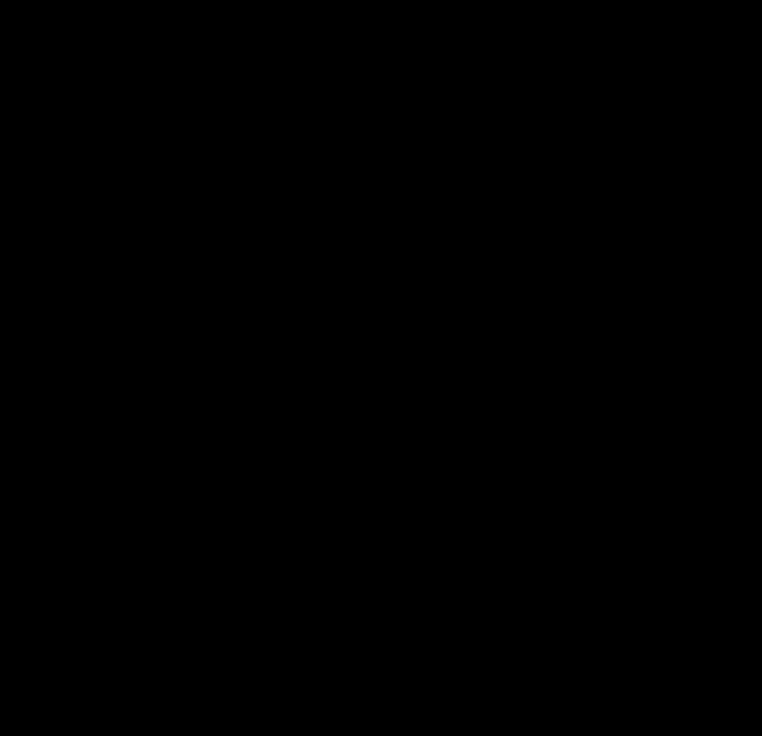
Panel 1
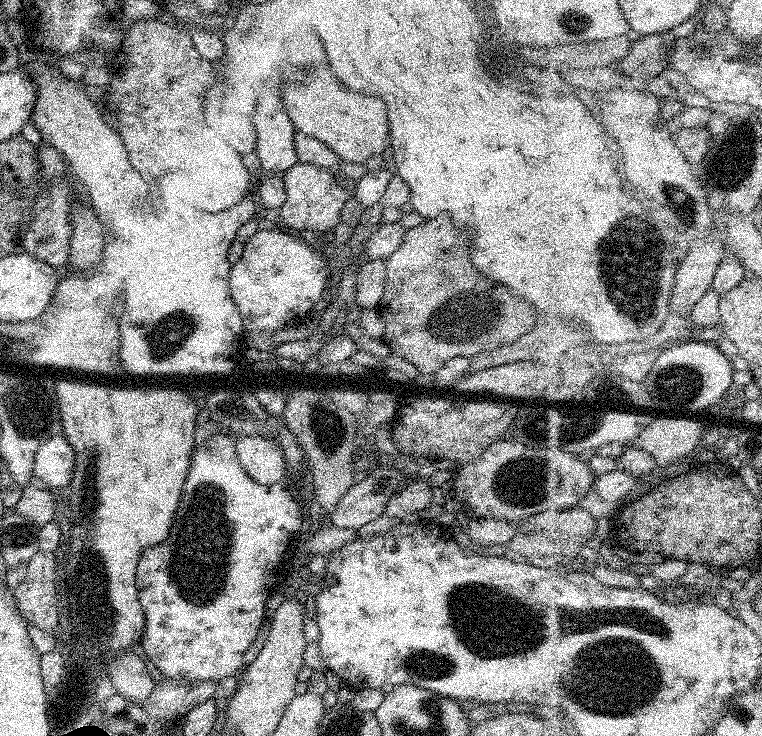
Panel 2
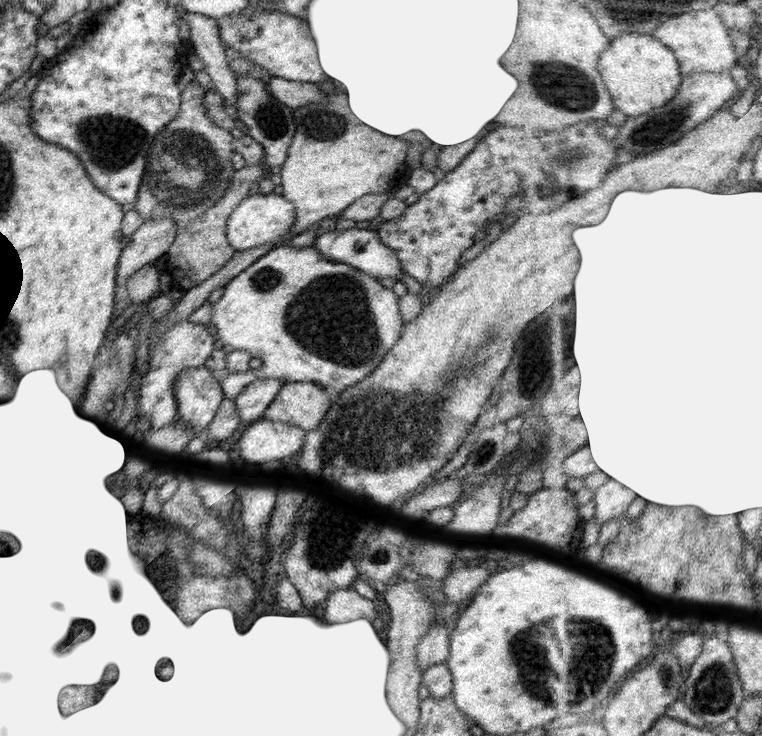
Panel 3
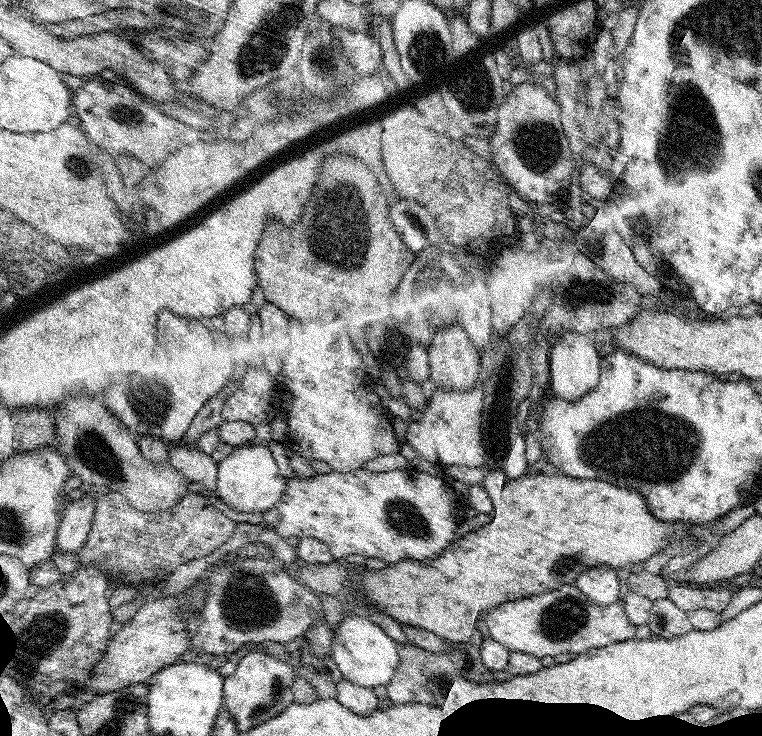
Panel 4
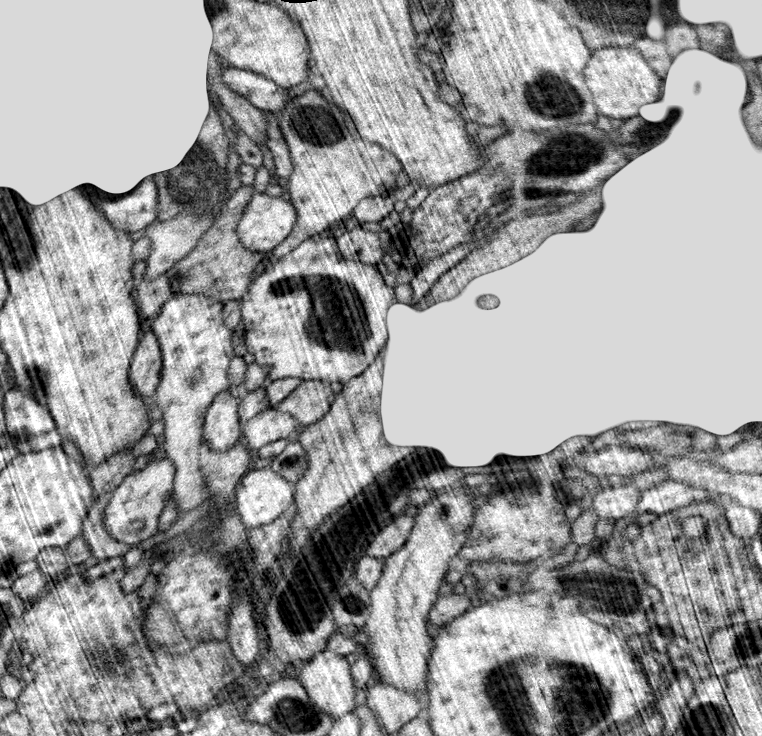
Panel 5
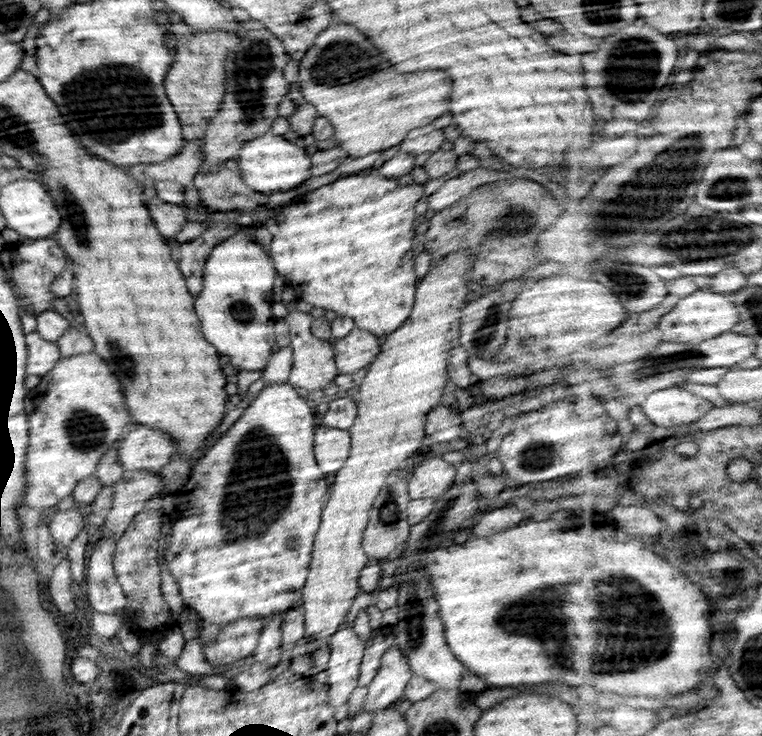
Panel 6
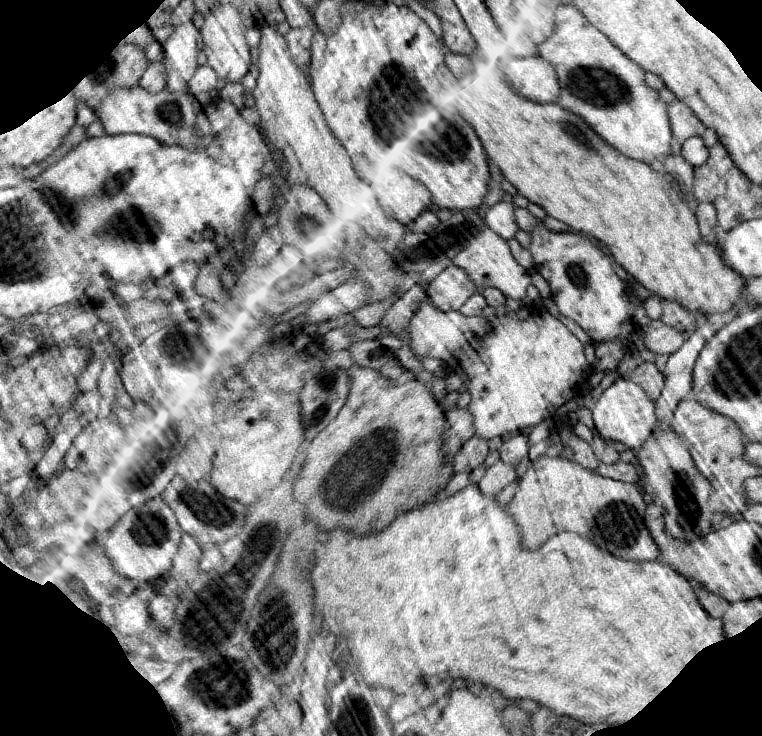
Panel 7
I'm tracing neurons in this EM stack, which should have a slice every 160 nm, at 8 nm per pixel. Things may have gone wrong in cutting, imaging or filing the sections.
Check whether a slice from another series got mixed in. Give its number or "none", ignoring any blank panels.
none

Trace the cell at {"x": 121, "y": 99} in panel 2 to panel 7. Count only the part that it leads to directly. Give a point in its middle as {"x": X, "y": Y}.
{"x": 716, "y": 443}

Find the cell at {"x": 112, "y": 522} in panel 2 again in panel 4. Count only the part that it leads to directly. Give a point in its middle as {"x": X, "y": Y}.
{"x": 539, "y": 534}

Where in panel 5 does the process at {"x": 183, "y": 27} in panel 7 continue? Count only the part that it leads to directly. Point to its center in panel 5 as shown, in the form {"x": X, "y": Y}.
{"x": 395, "y": 708}

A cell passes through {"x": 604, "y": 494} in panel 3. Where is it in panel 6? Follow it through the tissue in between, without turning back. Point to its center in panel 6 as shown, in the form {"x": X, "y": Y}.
{"x": 671, "y": 407}

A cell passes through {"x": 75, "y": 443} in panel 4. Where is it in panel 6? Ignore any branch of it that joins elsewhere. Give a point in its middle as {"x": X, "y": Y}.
{"x": 254, "y": 80}

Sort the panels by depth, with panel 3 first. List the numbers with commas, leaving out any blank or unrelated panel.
3, 5, 6, 7, 4, 2

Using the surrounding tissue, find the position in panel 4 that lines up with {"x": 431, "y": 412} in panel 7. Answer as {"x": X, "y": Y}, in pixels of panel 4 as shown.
{"x": 333, "y": 297}

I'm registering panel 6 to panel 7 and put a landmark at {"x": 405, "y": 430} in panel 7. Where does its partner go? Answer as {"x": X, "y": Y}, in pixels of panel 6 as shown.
{"x": 459, "y": 229}

